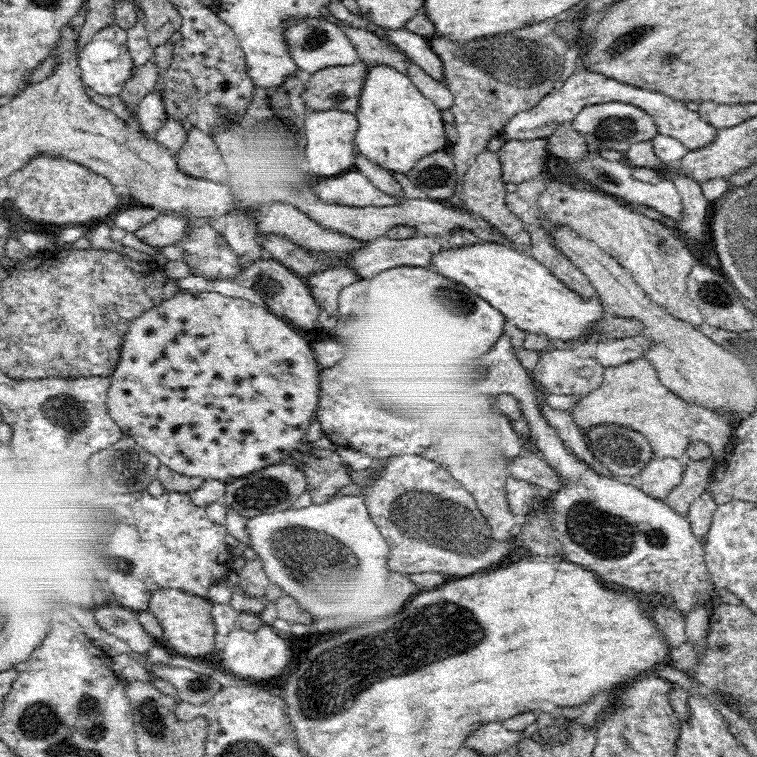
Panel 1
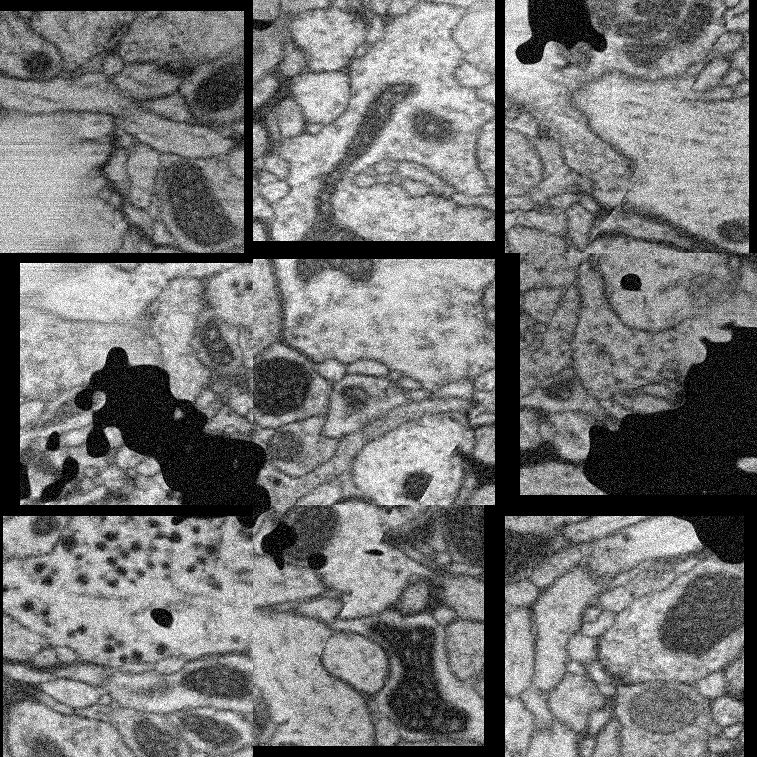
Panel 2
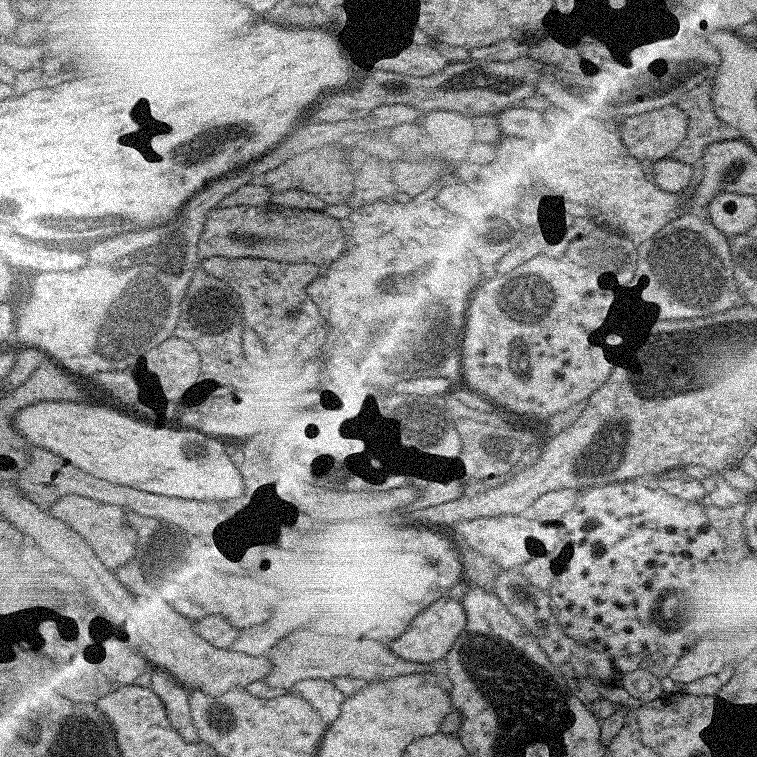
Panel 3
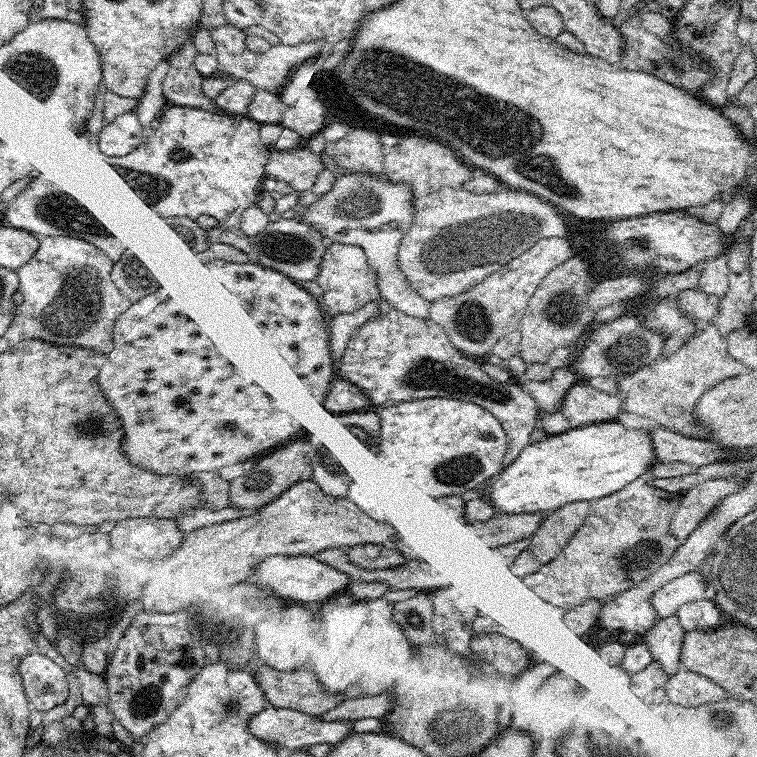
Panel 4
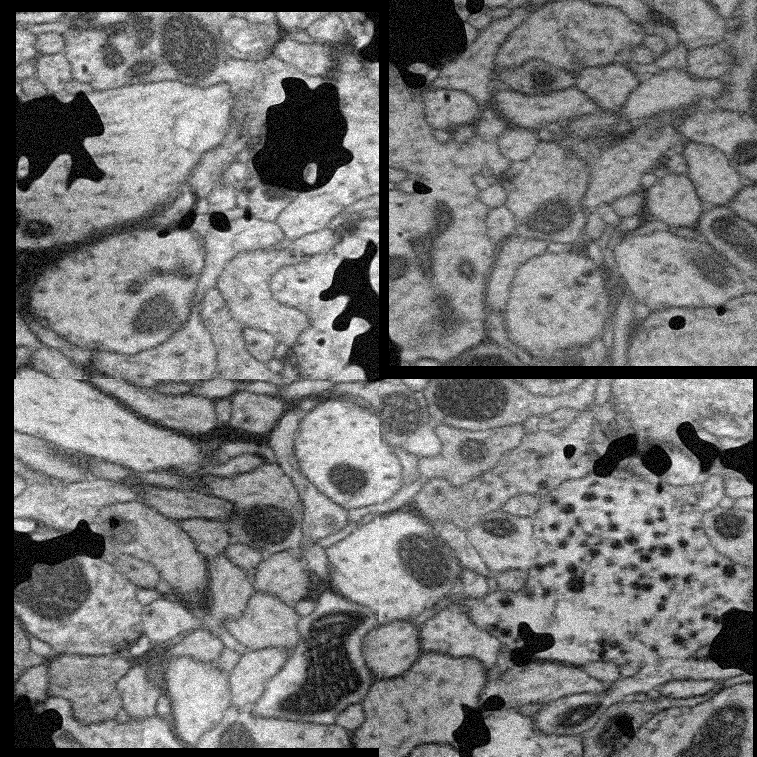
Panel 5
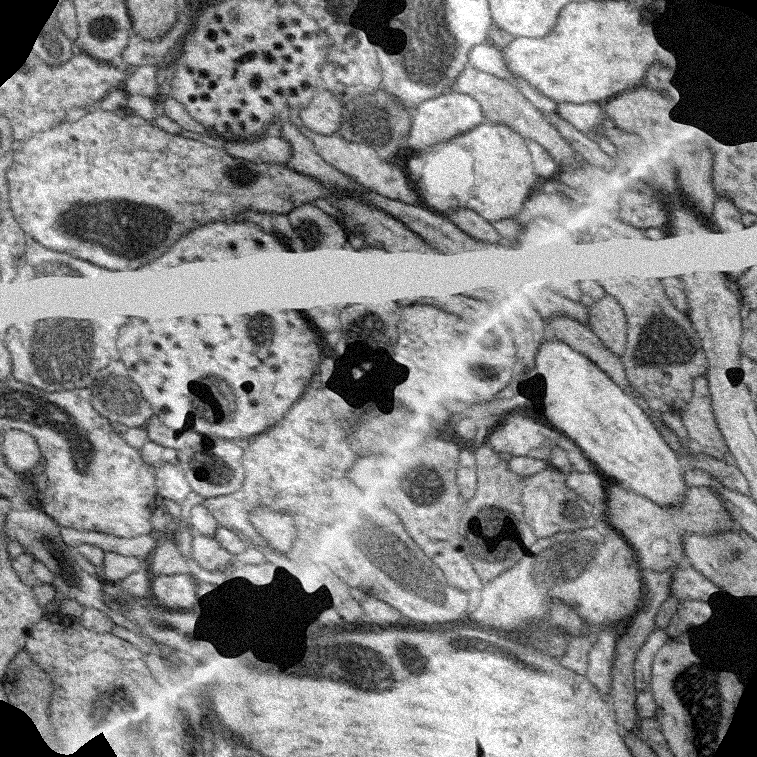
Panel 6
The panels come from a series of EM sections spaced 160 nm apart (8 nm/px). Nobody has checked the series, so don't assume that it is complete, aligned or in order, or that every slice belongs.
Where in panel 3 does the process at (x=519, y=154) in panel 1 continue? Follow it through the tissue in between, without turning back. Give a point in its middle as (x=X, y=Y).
(x=215, y=630)

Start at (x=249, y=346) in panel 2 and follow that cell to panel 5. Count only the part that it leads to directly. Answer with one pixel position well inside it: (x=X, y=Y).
(x=512, y=253)

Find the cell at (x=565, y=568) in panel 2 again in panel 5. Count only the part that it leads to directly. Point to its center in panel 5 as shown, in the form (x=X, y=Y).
(x=212, y=536)

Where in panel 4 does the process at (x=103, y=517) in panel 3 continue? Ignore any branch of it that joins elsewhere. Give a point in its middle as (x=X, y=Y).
(x=694, y=504)

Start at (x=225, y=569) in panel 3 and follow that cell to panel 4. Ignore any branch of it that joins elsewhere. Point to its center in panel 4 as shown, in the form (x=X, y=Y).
(x=560, y=525)

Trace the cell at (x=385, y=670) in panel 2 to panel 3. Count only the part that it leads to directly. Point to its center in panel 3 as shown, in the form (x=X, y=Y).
(x=431, y=636)

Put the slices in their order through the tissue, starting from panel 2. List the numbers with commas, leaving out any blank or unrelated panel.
2, 5, 3, 6, 4, 1

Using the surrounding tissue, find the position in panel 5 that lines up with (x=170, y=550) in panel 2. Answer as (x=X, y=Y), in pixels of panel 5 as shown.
(x=590, y=551)

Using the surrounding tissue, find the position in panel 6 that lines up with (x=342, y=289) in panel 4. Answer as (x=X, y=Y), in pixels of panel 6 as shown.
(x=284, y=454)

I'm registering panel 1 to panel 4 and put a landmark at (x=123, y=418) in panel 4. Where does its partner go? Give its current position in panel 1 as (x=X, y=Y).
(x=144, y=349)

